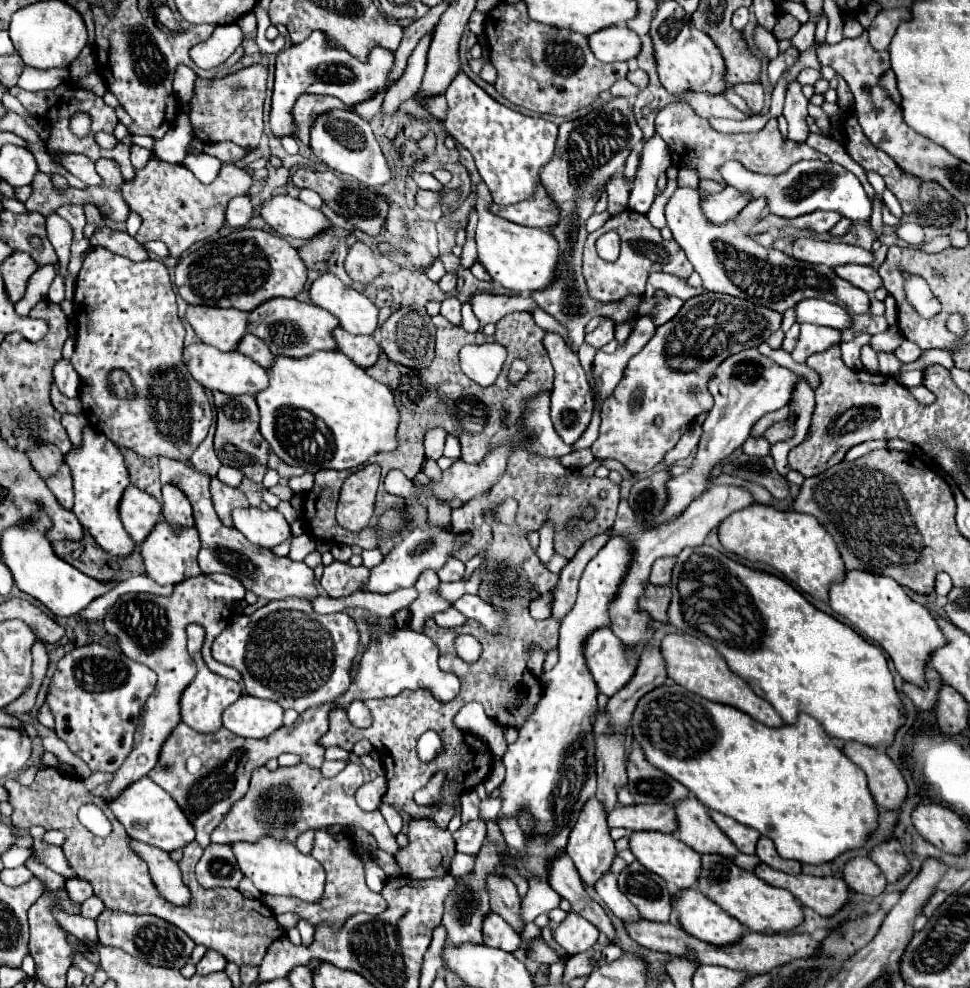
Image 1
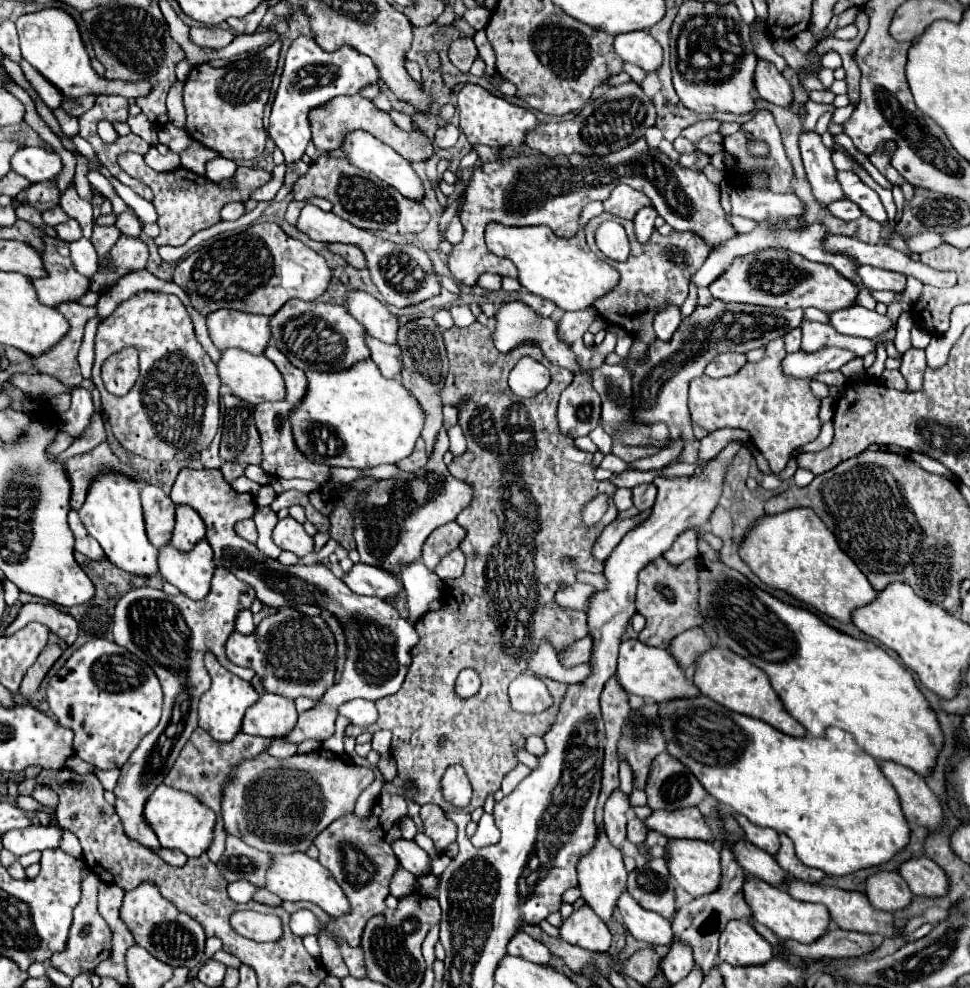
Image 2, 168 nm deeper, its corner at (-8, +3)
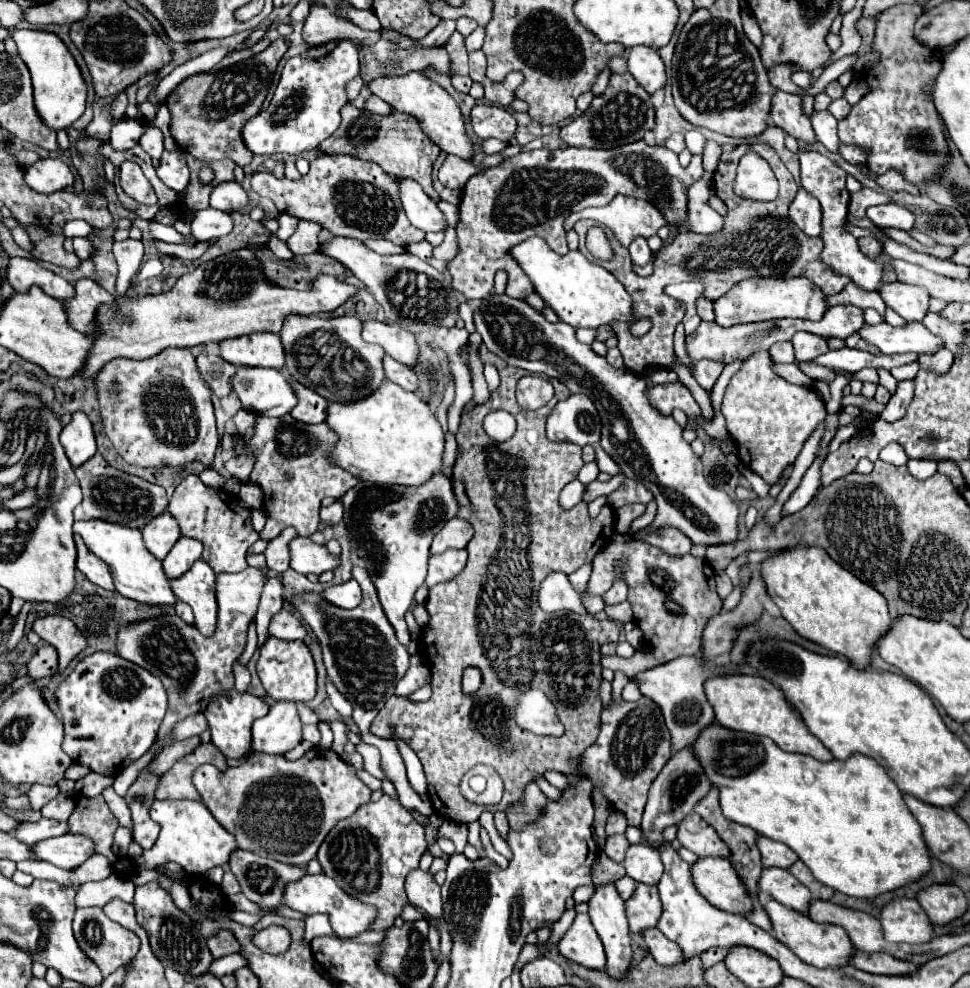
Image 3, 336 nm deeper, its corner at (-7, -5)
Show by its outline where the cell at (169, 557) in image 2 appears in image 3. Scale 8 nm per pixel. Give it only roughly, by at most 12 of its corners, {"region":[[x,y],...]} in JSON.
{"region":[[205,561],[171,581],[175,597],[211,637],[217,627],[215,573]]}

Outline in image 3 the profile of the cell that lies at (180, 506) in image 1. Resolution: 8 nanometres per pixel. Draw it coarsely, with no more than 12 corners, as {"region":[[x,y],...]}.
{"region":[[181,537],[163,559],[167,579],[177,579],[201,559],[203,545]]}

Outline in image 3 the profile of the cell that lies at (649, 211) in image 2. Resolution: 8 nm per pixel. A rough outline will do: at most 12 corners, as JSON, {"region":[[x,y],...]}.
{"region":[[647,239],[629,245],[633,263],[645,265],[651,259]]}

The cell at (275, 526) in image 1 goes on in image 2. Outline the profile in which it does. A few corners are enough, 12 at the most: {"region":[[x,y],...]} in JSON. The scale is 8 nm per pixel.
{"region":[[292,517],[280,519],[272,541],[304,557],[314,541]]}

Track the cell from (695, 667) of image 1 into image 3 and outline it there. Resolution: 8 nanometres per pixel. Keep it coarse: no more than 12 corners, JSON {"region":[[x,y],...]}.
{"region":[[751,675],[713,677],[715,721],[791,753],[833,761],[783,691]]}

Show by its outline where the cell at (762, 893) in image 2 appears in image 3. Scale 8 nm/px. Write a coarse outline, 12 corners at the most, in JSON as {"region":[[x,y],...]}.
{"region":[[777,901],[773,935],[817,969],[849,965],[855,947],[841,927],[819,925]]}

